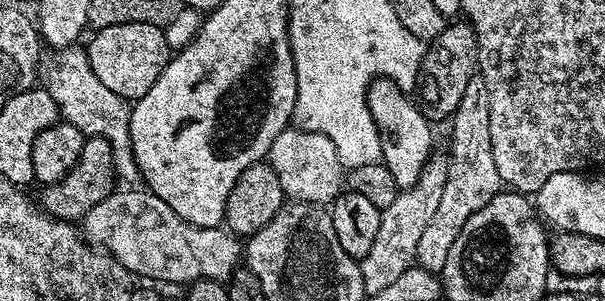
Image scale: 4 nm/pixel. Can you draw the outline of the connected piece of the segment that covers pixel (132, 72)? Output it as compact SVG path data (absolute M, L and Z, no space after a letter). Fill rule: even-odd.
M113 24L109 28L101 28L90 35L91 43L85 46L89 68L112 92L128 100L145 96L153 84L157 84L157 76L171 61L173 51L167 42L164 27L153 24Z

